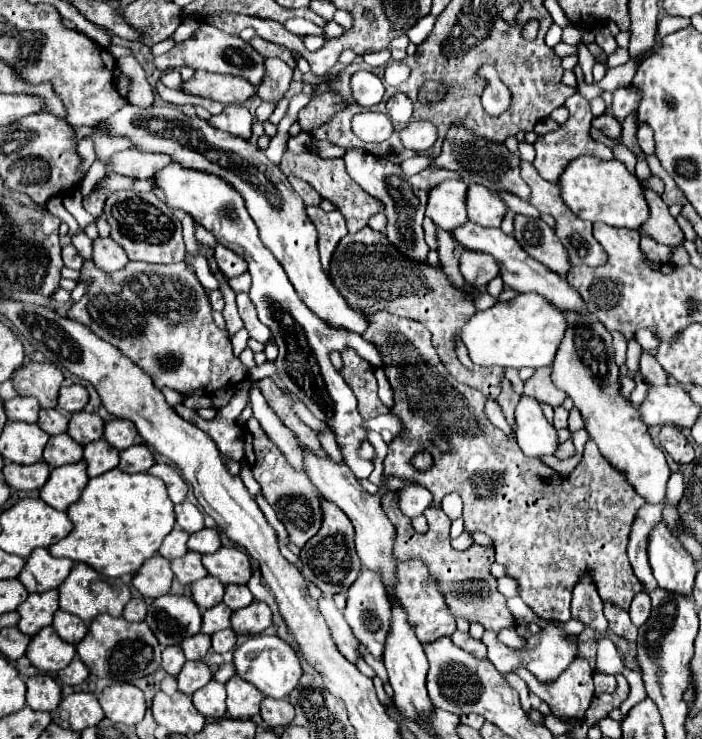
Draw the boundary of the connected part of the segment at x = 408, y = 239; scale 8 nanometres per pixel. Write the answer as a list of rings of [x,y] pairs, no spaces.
[[[347,149],[345,151],[345,167],[347,173],[363,187],[363,191],[367,191],[369,195],[381,199],[385,203],[385,215],[389,219],[387,223],[387,239],[391,243],[397,245],[397,249],[403,255],[409,255],[409,259],[415,261],[425,261],[427,259],[427,243],[423,239],[423,217],[425,217],[425,203],[429,199],[429,191],[433,187],[437,187],[437,183],[443,183],[445,179],[453,179],[457,177],[455,171],[449,169],[441,169],[441,167],[431,167],[425,169],[417,175],[405,175],[401,171],[399,163],[393,163],[391,159],[385,157],[377,157],[369,151],[361,151],[361,149]]]

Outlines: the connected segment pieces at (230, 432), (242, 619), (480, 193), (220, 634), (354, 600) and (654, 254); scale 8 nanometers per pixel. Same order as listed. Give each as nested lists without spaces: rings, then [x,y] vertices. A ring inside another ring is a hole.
[[[243,381],[235,388],[231,401],[219,409],[213,421],[203,421],[195,409],[189,409],[185,405],[177,405],[175,411],[185,421],[203,429],[215,441],[223,457],[231,457],[239,461],[243,457],[243,431],[237,427],[237,417],[241,415],[247,399],[249,399],[249,381]]]
[[[253,601],[249,607],[237,609],[231,615],[231,629],[237,635],[259,635],[271,625],[271,609],[267,603]],[[255,631],[255,633],[247,633]]]
[[[469,185],[467,191],[467,211],[469,221],[481,227],[501,227],[501,221],[507,213],[503,199],[481,185]]]
[[[223,629],[223,631],[217,631],[211,635],[211,641],[213,641],[213,651],[215,653],[225,653],[225,651],[231,651],[235,647],[235,639],[237,635],[231,631],[231,629]]]
[[[362,571],[355,583],[349,587],[347,591],[347,605],[343,611],[347,623],[351,625],[355,637],[367,647],[367,651],[375,657],[381,659],[383,653],[383,643],[385,643],[385,635],[389,631],[389,615],[391,615],[391,607],[387,601],[387,593],[385,587],[381,583],[381,579],[377,575],[373,575],[371,571]]]
[[[641,237],[641,251],[649,261],[657,261],[657,263],[665,263],[671,249],[665,245],[659,245],[657,241],[649,239],[649,237]]]

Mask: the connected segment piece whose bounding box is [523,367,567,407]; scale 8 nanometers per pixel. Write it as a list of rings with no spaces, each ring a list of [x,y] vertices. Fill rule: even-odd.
[[[539,367],[535,371],[535,375],[531,379],[525,381],[525,389],[523,389],[523,395],[529,395],[529,397],[535,397],[537,401],[543,401],[543,403],[549,403],[551,407],[557,407],[563,403],[563,399],[567,397],[561,389],[557,389],[551,381],[551,375],[549,375],[549,367]]]

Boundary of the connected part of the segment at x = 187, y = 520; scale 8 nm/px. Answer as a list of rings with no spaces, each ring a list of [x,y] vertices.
[[[183,501],[175,505],[175,515],[177,515],[177,525],[187,533],[195,533],[203,529],[203,513],[193,503]]]

